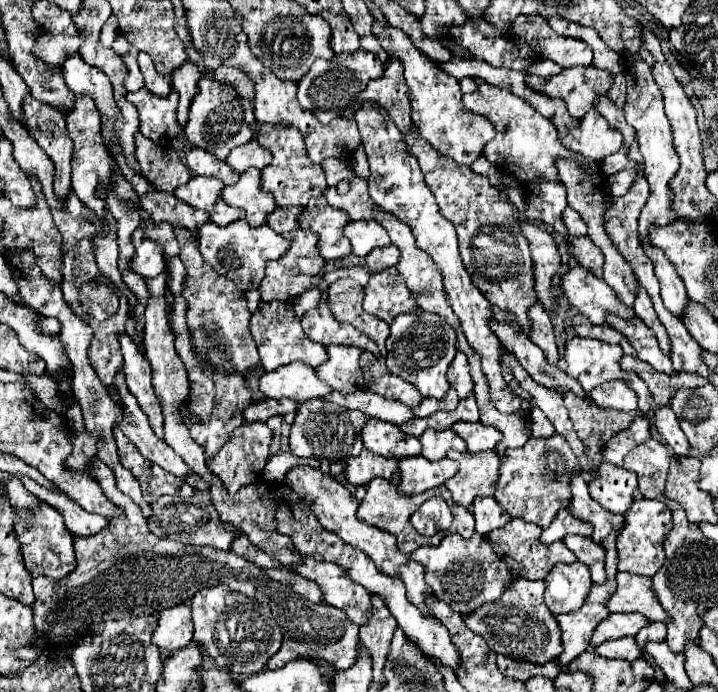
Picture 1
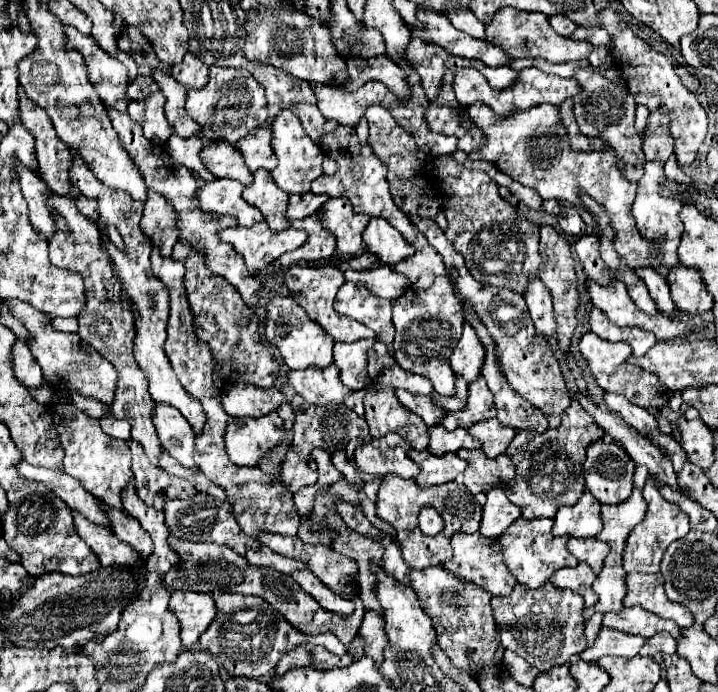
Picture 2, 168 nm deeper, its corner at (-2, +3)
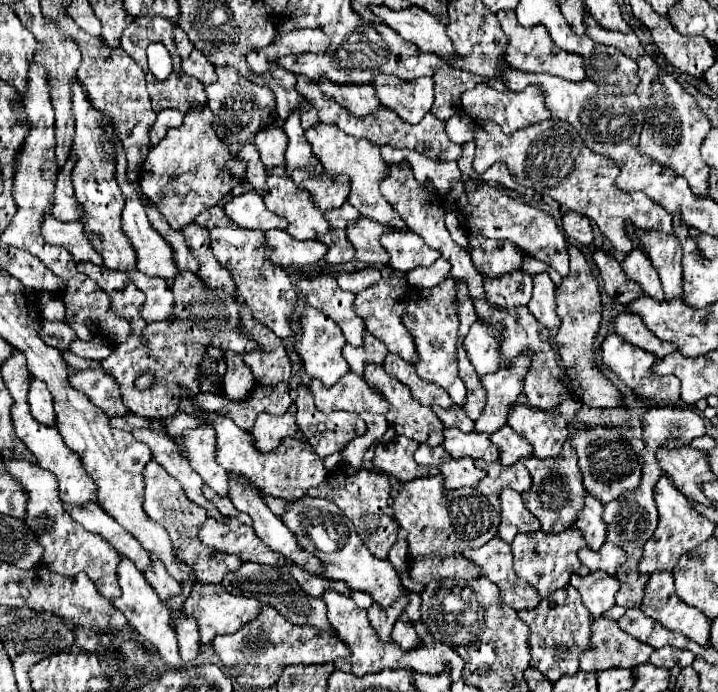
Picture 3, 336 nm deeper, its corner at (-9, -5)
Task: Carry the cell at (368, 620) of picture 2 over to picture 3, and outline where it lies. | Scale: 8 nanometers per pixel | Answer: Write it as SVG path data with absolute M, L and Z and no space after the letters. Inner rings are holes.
M400 598L400 602L392 604L388 610L382 610L378 604L372 604L368 608L368 618L370 618L370 624L374 626L374 630L378 630L378 636L382 640L390 640L390 630L392 630L392 624L394 620L398 618L402 606L406 604L406 598Z

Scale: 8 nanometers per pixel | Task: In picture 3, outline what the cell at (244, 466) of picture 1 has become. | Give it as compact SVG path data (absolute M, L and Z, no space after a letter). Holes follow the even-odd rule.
M286 412L282 416L260 414L256 418L254 428L250 430L254 438L254 448L262 454L276 450L284 438L294 438L296 432L298 432L298 426L296 426L294 412Z

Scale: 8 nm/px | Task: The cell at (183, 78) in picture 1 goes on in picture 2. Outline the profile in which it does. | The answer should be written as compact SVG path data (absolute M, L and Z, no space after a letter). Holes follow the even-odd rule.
M185 54L181 64L175 64L173 68L173 78L181 84L185 84L187 90L191 88L203 88L209 78L209 68L193 54Z

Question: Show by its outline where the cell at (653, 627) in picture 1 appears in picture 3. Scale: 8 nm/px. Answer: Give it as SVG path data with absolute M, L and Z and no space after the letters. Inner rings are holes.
M672 646L658 648L650 656L650 664L660 666L660 668L686 668L692 664L692 660L694 660L694 654L690 654L688 650L672 648Z

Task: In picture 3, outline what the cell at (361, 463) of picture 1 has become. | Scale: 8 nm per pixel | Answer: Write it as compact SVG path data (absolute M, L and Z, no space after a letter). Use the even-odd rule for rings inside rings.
M394 436L390 442L376 448L372 458L374 468L380 472L396 478L398 482L410 482L422 476L438 476L438 468L434 466L420 466L414 462L414 452L418 444L406 436Z

